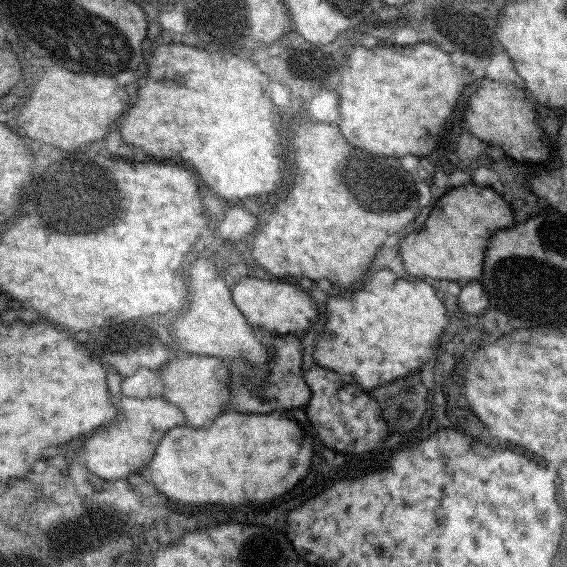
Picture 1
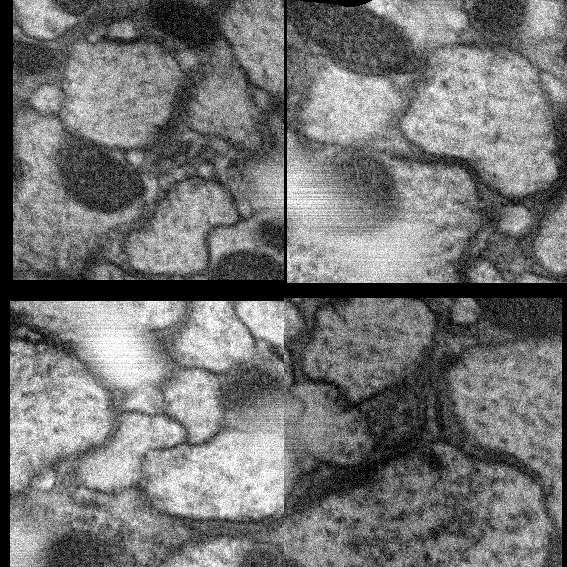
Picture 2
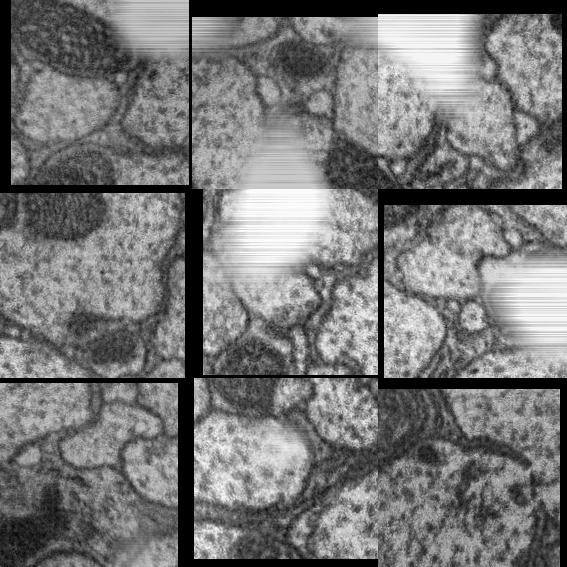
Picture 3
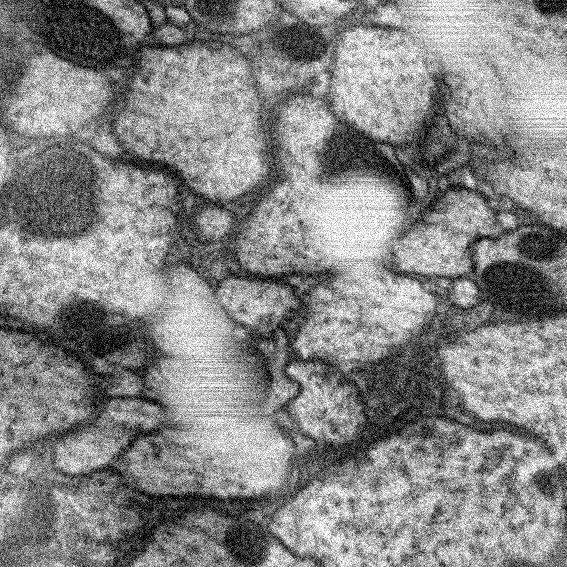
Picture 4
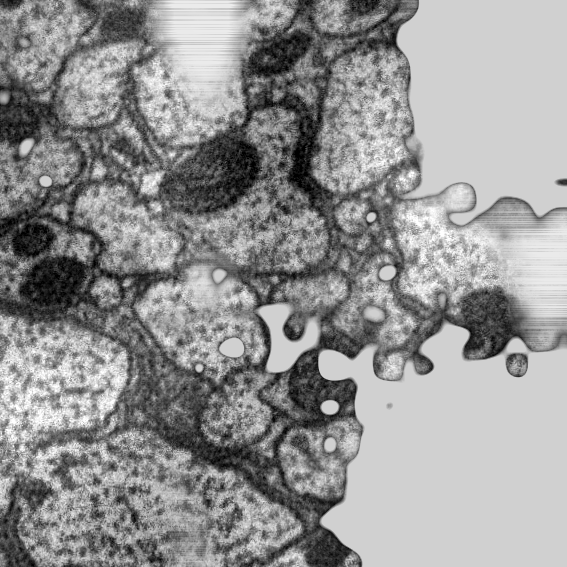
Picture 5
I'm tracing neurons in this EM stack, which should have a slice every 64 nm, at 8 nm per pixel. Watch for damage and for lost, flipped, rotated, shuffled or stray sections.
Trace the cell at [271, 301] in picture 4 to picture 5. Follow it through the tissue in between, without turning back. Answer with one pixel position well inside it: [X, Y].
[301, 301]

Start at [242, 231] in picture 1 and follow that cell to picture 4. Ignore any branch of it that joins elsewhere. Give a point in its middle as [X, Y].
[214, 224]

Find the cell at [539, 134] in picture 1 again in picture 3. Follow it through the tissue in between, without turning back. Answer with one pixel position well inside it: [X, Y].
[483, 125]

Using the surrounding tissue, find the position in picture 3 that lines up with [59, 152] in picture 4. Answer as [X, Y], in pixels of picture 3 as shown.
[68, 152]

